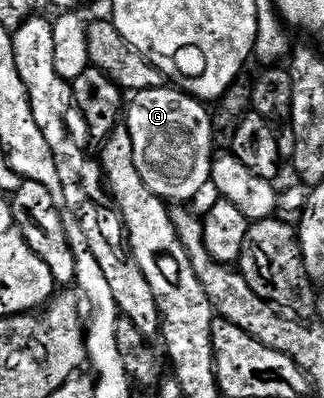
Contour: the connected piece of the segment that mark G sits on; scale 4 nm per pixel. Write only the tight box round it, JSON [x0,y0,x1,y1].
[124,86,214,202]

